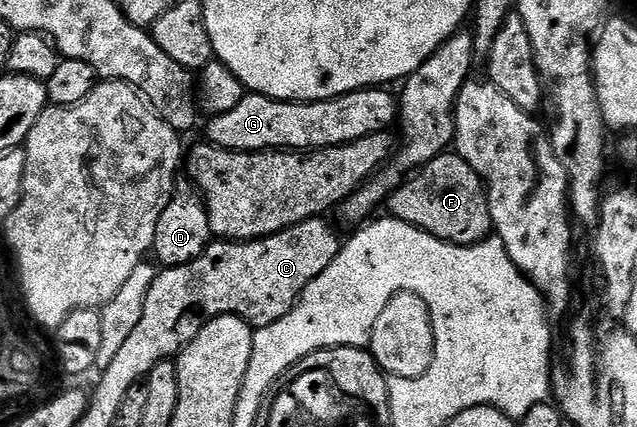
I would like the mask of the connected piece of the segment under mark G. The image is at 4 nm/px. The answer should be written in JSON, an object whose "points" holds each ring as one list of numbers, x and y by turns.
{"points":[[367,87,337,99,320,99,317,103,284,103,266,95,246,94,230,112,212,116,208,121,208,142,228,151,271,151,288,149,304,153,310,149,338,147,359,141,380,131,389,131,399,119,399,99,389,89]]}

